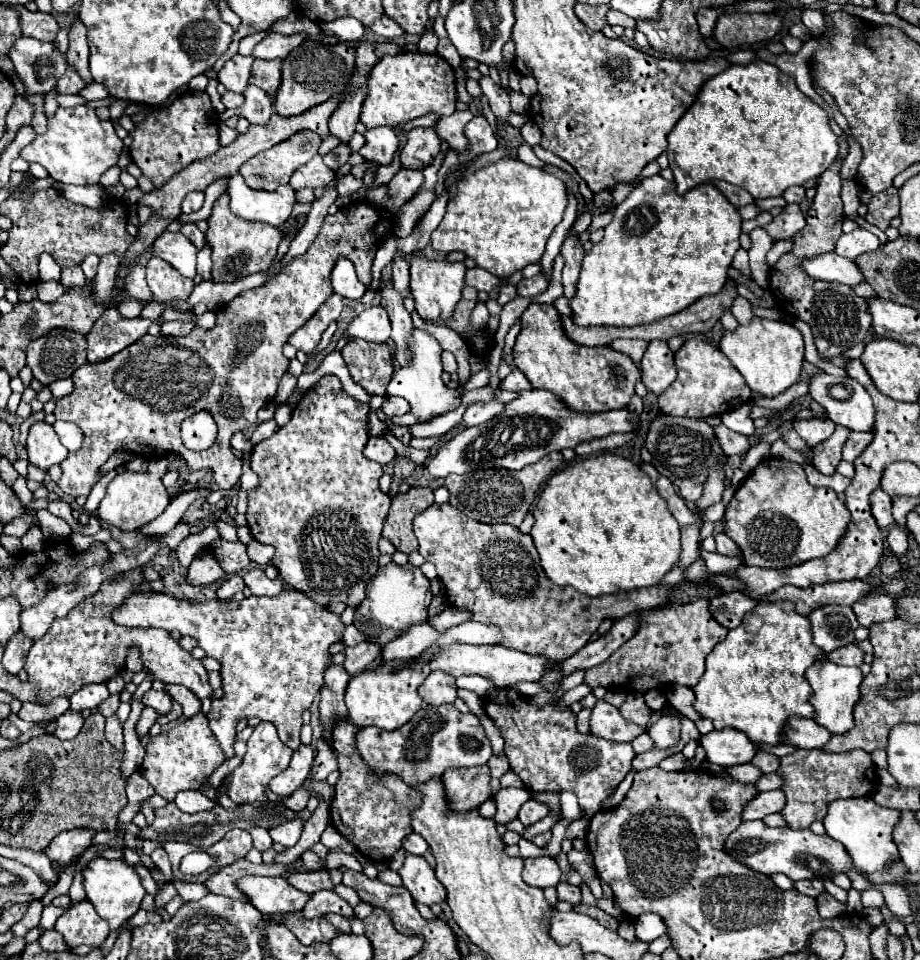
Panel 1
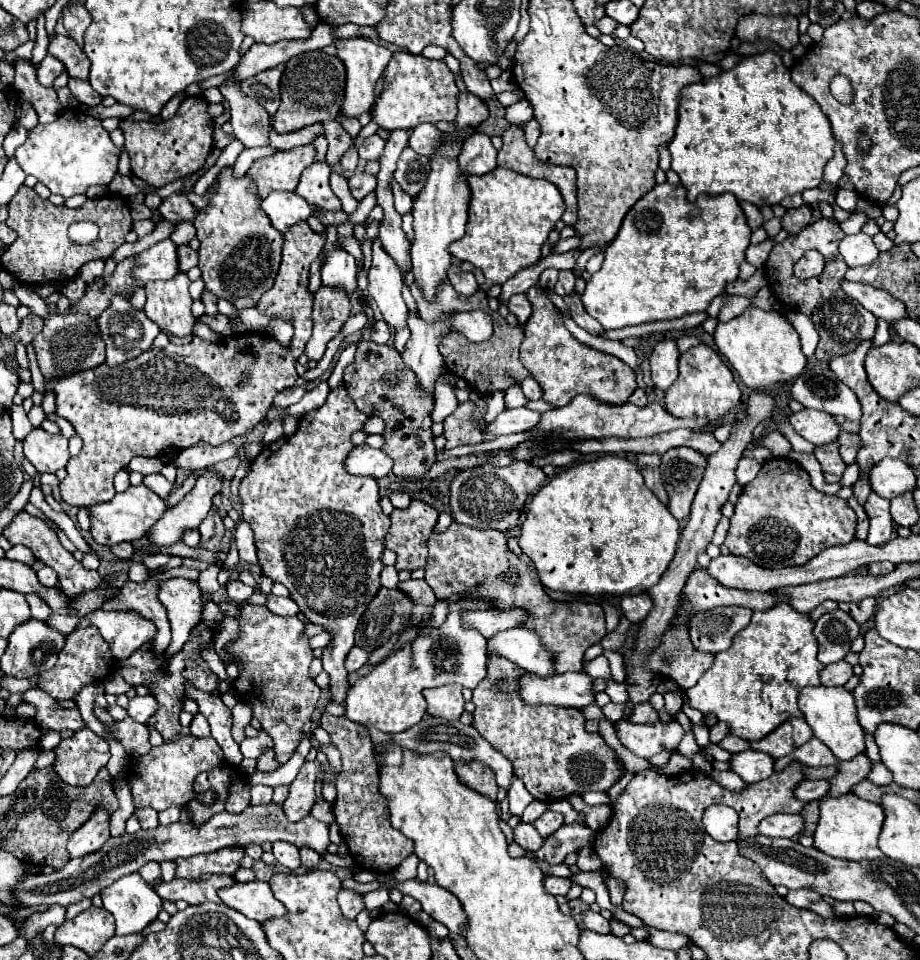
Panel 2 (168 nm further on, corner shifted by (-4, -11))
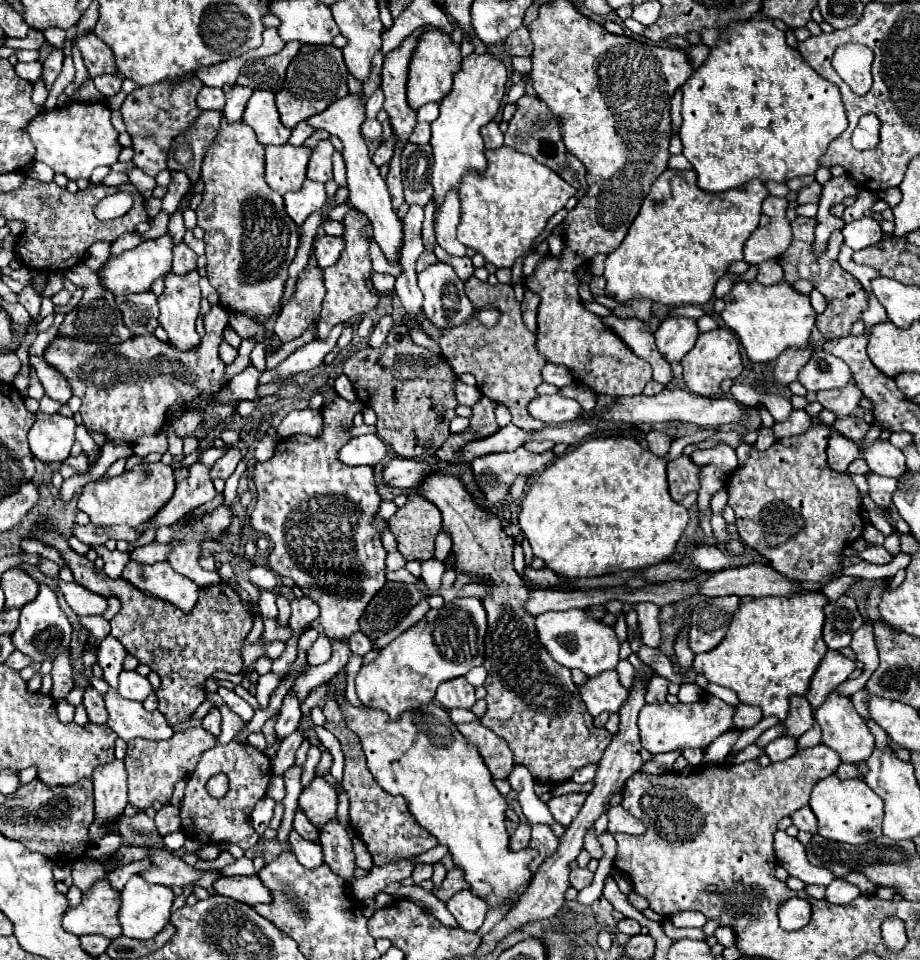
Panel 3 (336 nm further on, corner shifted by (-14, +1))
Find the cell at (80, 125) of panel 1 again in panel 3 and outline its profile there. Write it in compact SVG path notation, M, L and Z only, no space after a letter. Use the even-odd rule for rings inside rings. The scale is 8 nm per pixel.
M68 102L50 112L42 112L28 124L28 136L36 148L34 160L48 164L56 174L64 174L68 180L90 178L98 166L112 166L120 156L118 132L110 122L110 108L102 102Z

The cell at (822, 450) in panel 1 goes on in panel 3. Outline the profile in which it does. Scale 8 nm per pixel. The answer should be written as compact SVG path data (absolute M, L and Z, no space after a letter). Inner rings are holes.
M832 430L828 440L828 466L836 472L846 472L848 464L860 456L860 448L856 442L844 438L840 432Z

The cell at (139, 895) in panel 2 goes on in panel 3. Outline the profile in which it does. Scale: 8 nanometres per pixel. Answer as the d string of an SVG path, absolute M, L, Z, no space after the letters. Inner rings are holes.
M132 874L132 878L126 882L124 890L120 892L120 900L122 900L122 904L118 910L118 918L122 924L122 934L128 938L148 940L148 938L156 936L156 932L160 932L160 928L164 928L168 924L174 894L172 894L172 888L168 888L168 886L148 884L144 880L144 876Z

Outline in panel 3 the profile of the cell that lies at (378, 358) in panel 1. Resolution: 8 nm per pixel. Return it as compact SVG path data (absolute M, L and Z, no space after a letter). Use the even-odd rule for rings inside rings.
M400 324L394 326L386 342L378 348L366 346L344 362L344 374L350 378L358 400L374 408L378 422L378 436L402 458L428 458L450 436L448 424L456 416L454 384L450 368L438 360L430 350L416 346L408 330Z

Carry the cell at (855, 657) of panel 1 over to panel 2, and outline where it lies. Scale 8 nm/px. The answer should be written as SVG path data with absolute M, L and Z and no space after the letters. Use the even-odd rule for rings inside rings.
M840 660L840 662L834 662L834 664L822 668L820 682L822 682L822 686L844 686L850 676L852 676L852 666L848 662Z

